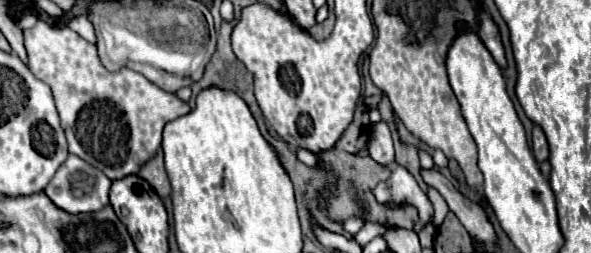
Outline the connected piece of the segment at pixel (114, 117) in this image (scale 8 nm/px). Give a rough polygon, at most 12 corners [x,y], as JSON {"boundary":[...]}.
{"boundary":[[68,26],[24,32],[70,154],[136,174],[190,112]]}

